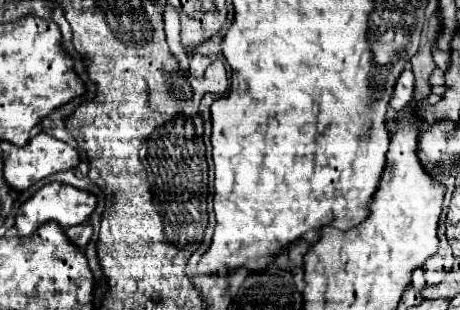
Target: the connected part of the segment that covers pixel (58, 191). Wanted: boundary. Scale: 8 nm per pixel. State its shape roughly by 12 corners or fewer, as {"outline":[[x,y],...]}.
{"outline":[[48,183],[20,207],[16,229],[32,235],[46,221],[86,223],[92,193]]}

